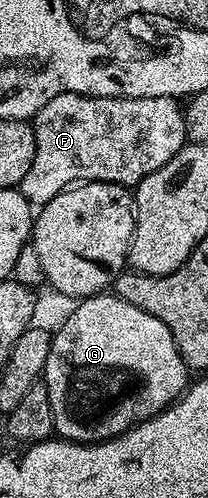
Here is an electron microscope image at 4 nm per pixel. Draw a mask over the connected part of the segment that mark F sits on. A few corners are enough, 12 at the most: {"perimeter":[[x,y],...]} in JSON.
{"perimeter":[[62,93],[35,113],[42,207],[124,187],[188,144],[174,97]]}

